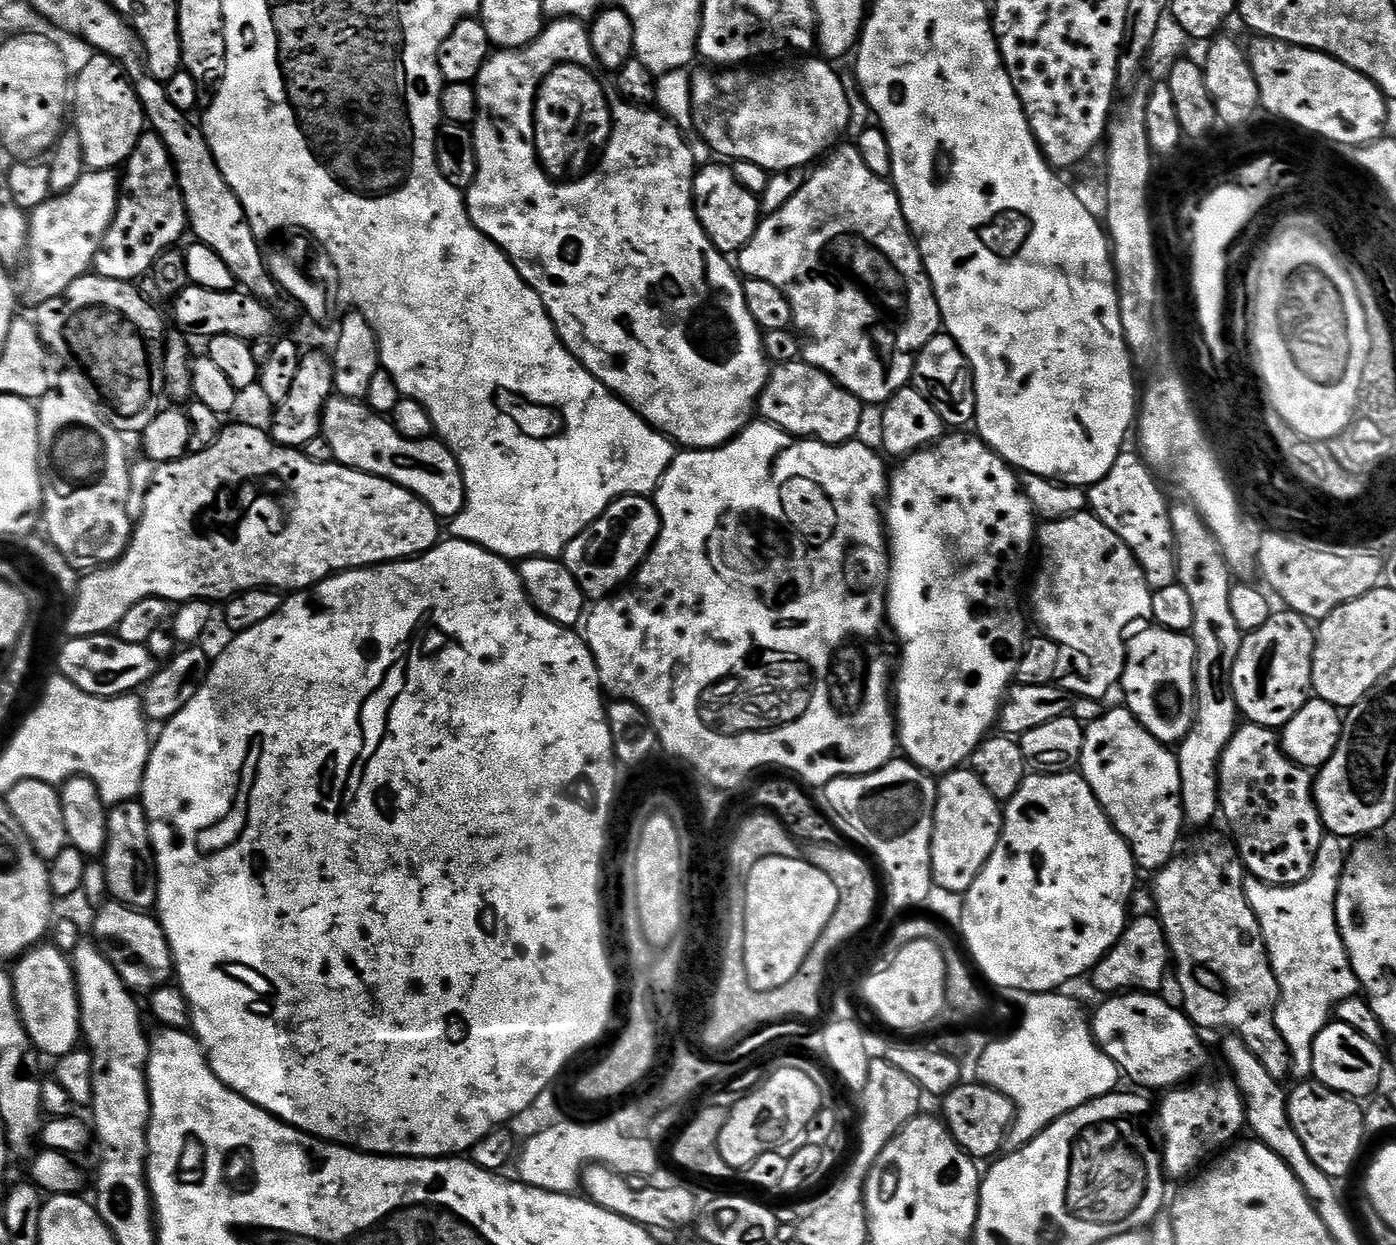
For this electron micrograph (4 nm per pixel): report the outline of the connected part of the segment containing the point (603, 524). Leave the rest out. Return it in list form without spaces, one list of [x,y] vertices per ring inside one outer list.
[[[622,496],[566,546],[562,559],[585,597],[595,602],[611,596],[636,575],[641,562],[656,545],[659,533],[660,515],[655,503],[648,496]]]

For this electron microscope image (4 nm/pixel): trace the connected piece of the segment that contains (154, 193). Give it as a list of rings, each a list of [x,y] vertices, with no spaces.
[[[145,130],[138,138],[134,150],[122,165],[120,201],[116,207],[110,230],[106,230],[106,234],[98,246],[98,254],[92,263],[95,275],[129,282],[139,281],[139,276],[144,276],[147,272],[149,275],[155,269],[156,261],[159,260],[160,255],[175,249],[179,245],[176,243],[183,238],[184,232],[186,236],[188,231],[186,202],[182,198],[182,190],[178,186],[176,168],[172,164],[172,159],[162,142],[162,138],[158,138],[158,134],[154,131]]]

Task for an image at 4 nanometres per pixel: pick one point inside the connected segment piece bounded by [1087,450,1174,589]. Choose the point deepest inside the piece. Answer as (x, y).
(1128, 501)

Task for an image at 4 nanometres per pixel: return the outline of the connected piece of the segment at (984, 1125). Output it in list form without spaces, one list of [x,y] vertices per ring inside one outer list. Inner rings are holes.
[[[962,1082],[942,1097],[942,1119],[960,1149],[977,1162],[995,1157],[1005,1147],[1014,1109],[1006,1094],[979,1082]],[[996,1152],[996,1153],[995,1153]],[[988,1156],[988,1157],[987,1157]]]

